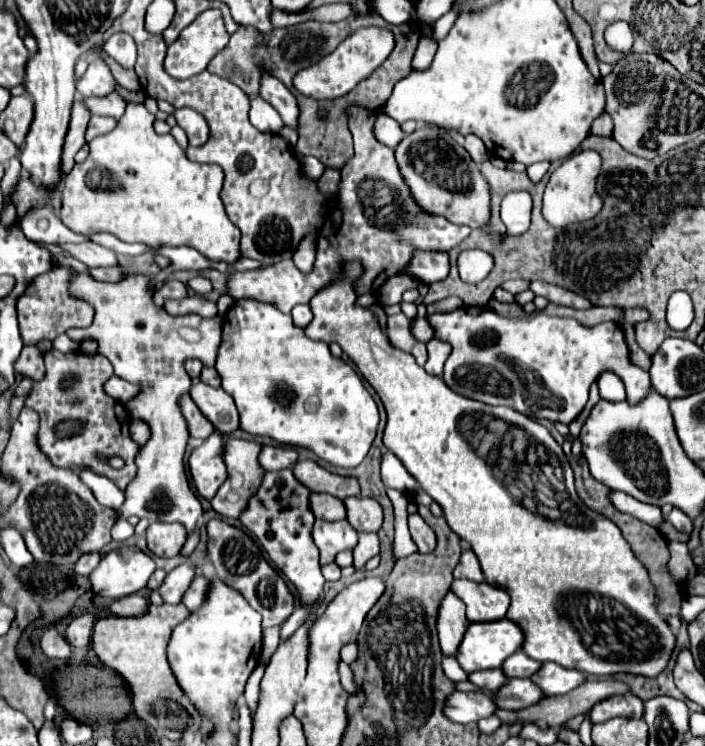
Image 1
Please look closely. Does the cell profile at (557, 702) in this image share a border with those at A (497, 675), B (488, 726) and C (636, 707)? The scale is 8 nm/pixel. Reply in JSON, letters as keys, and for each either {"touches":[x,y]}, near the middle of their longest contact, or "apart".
{"A":"apart","B":{"touches":[499,718]},"C":{"touches":[605,699]}}

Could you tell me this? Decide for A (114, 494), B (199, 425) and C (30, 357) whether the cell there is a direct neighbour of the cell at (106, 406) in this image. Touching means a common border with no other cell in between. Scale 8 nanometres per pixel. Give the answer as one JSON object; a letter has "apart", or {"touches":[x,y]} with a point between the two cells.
{"A":{"touches":[103,475]},"B":"apart","C":{"touches":[44,367]}}

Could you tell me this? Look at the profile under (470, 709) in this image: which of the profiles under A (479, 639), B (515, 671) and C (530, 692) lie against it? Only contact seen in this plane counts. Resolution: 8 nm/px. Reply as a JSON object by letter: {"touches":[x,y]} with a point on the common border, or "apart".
{"A":"apart","B":"apart","C":{"touches":[495,702]}}

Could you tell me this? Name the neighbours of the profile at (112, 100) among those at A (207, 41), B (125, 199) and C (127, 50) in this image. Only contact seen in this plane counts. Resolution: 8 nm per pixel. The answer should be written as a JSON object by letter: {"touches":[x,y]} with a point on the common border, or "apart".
{"A":"apart","B":{"touches":[124,111]},"C":"apart"}

